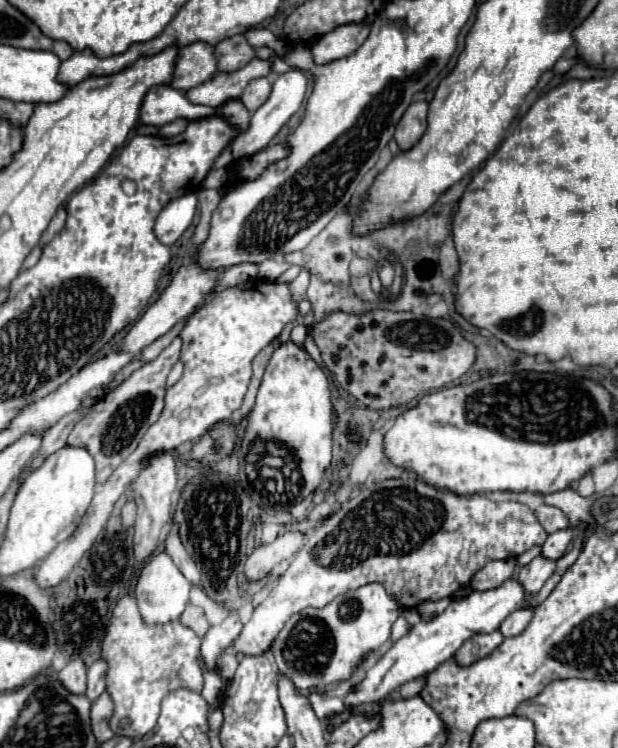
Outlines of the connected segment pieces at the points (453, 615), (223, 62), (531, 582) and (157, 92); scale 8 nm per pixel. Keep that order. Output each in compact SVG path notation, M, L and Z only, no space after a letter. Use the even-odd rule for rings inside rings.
M513 577L495 589L473 591L471 595L467 595L459 601L451 601L451 605L439 617L435 617L433 621L427 621L427 623L421 621L417 608L404 609L403 615L409 624L413 625L411 633L407 633L399 641L391 643L391 647L383 653L383 657L379 657L373 665L369 665L365 669L361 681L357 681L355 689L351 689L347 693L345 703L347 705L377 705L377 703L385 701L403 683L417 679L421 675L427 675L433 669L437 669L441 663L451 659L455 655L455 651L473 635L493 633L495 629L499 629L499 625L503 623L503 619L507 615L511 615L513 611L523 607L525 597L527 597L527 591ZM416 623L417 625L414 625Z
M233 35L217 43L213 49L213 55L217 59L217 69L231 73L231 71L245 67L255 57L255 51L243 35Z
M539 555L529 565L523 565L519 569L517 579L525 581L525 589L529 589L529 593L539 593L539 589L545 585L545 581L553 575L555 565L557 565L555 561Z
M157 85L151 87L143 99L141 111L139 111L139 121L143 125L167 125L179 117L185 117L189 121L209 117L213 115L213 107L203 107L203 105L193 105L183 91L177 91L169 85Z

